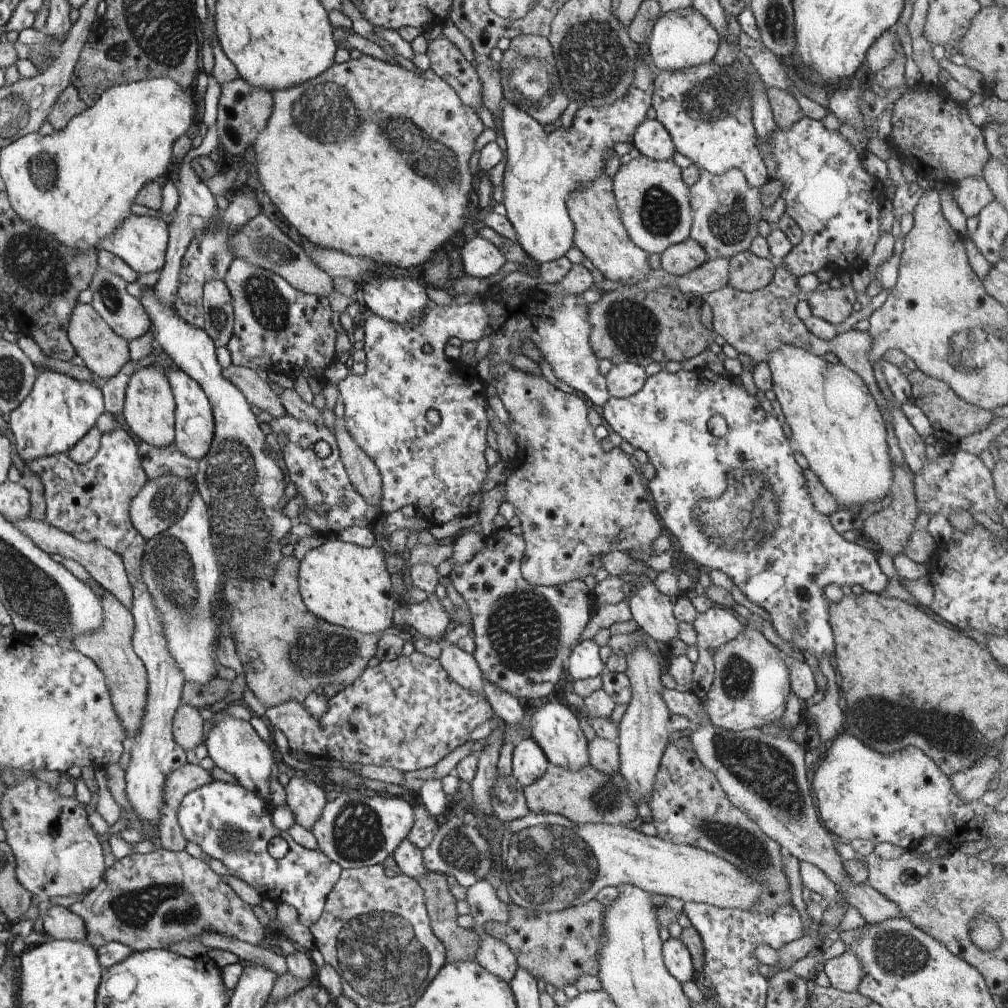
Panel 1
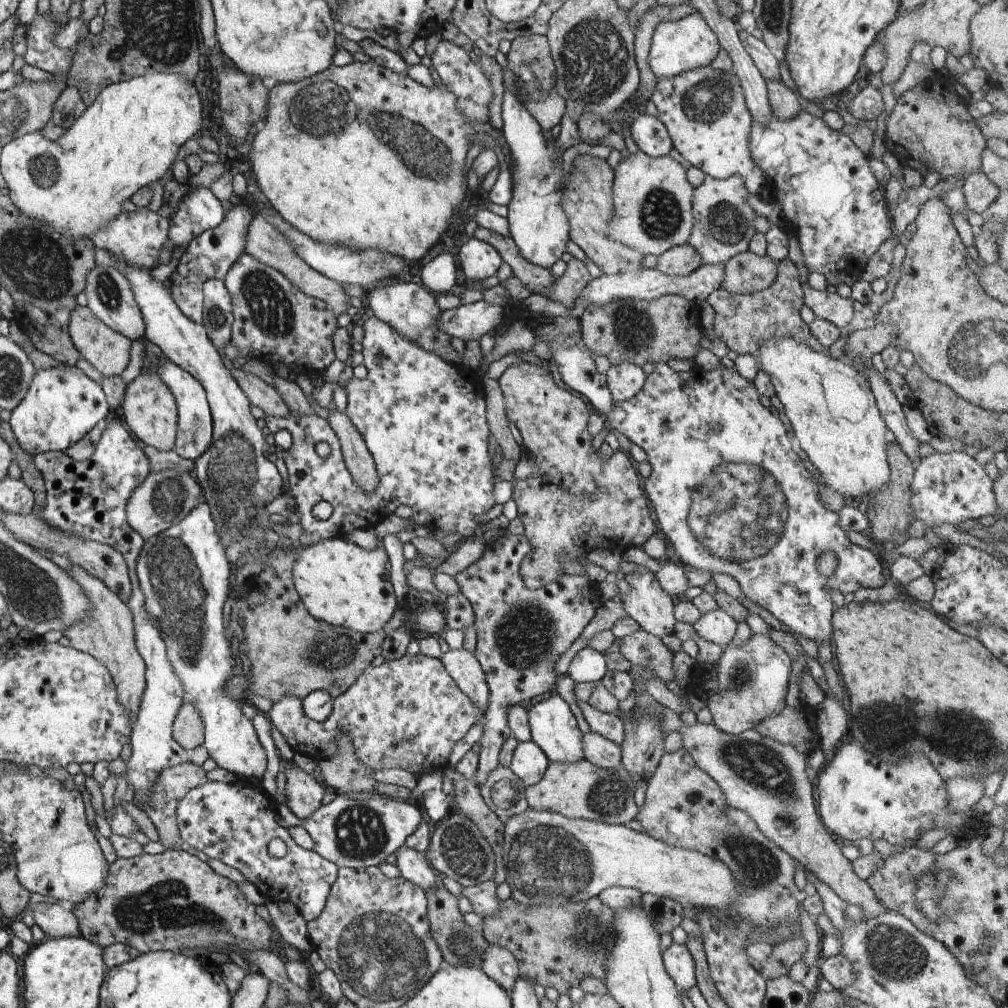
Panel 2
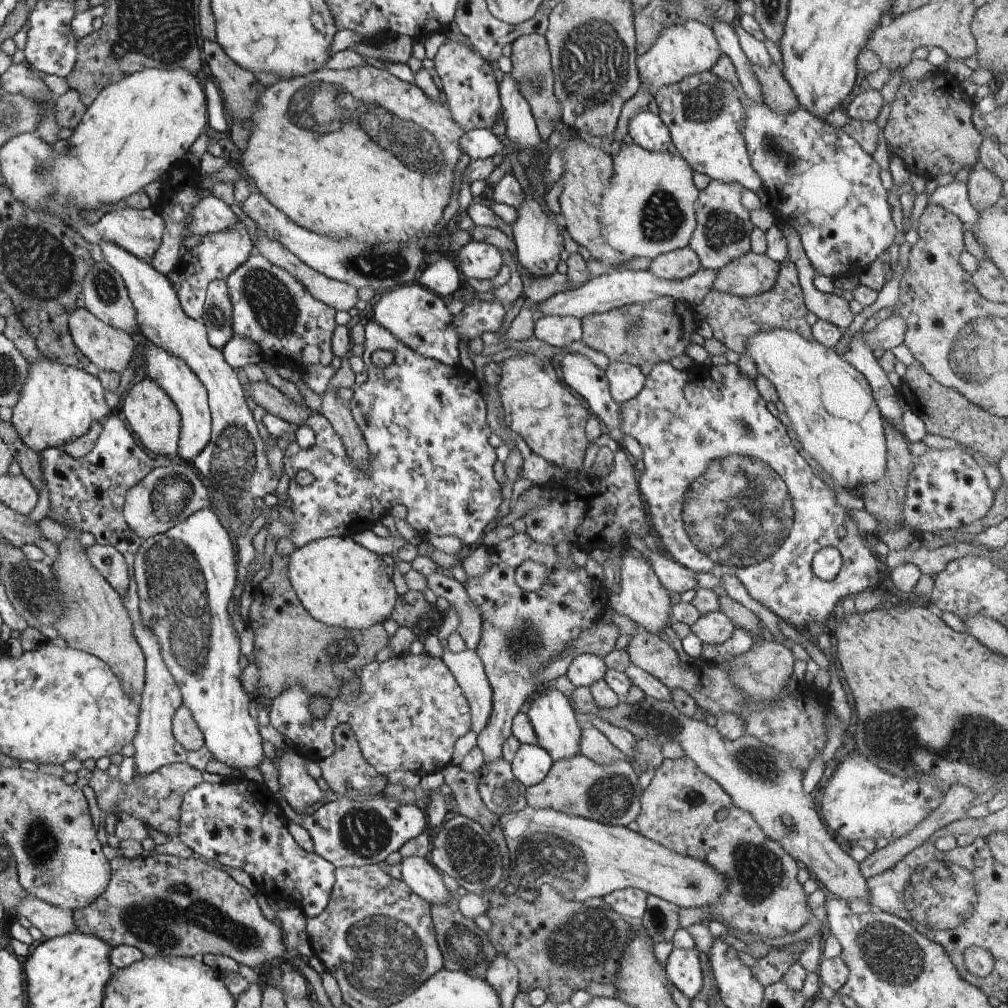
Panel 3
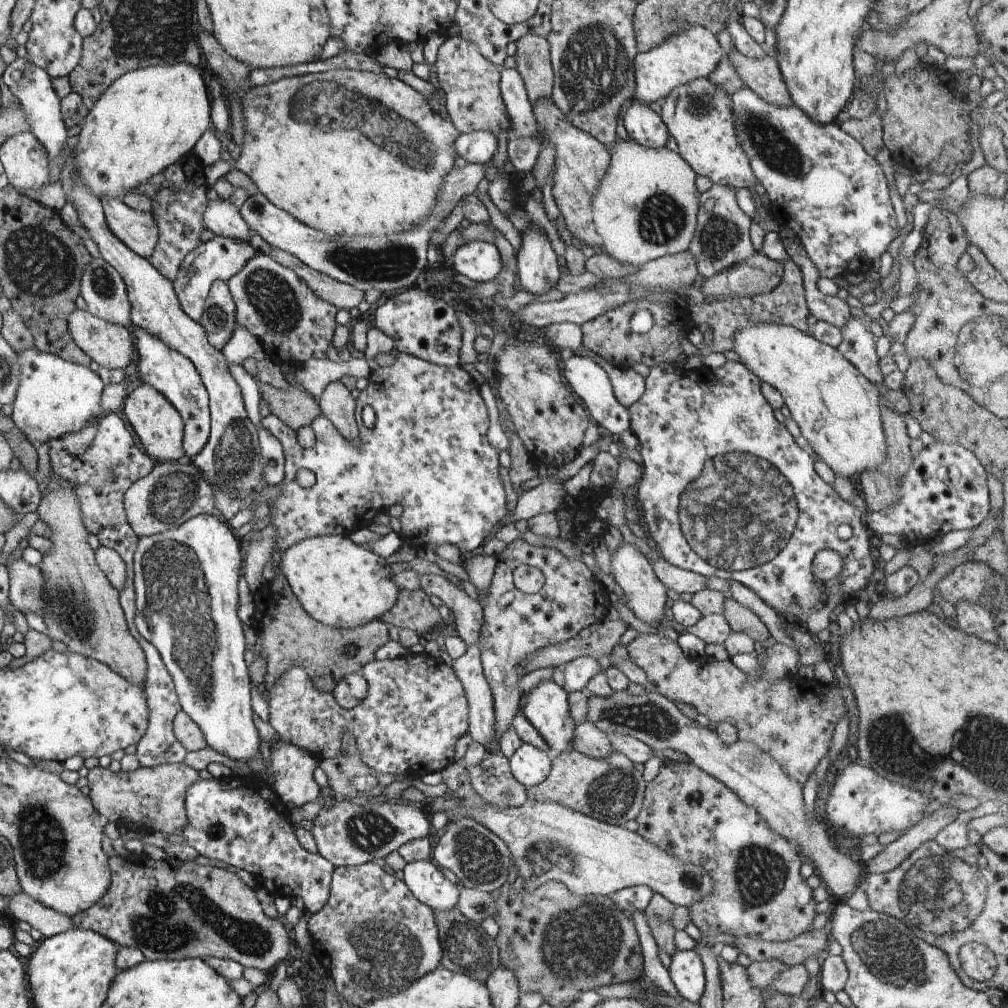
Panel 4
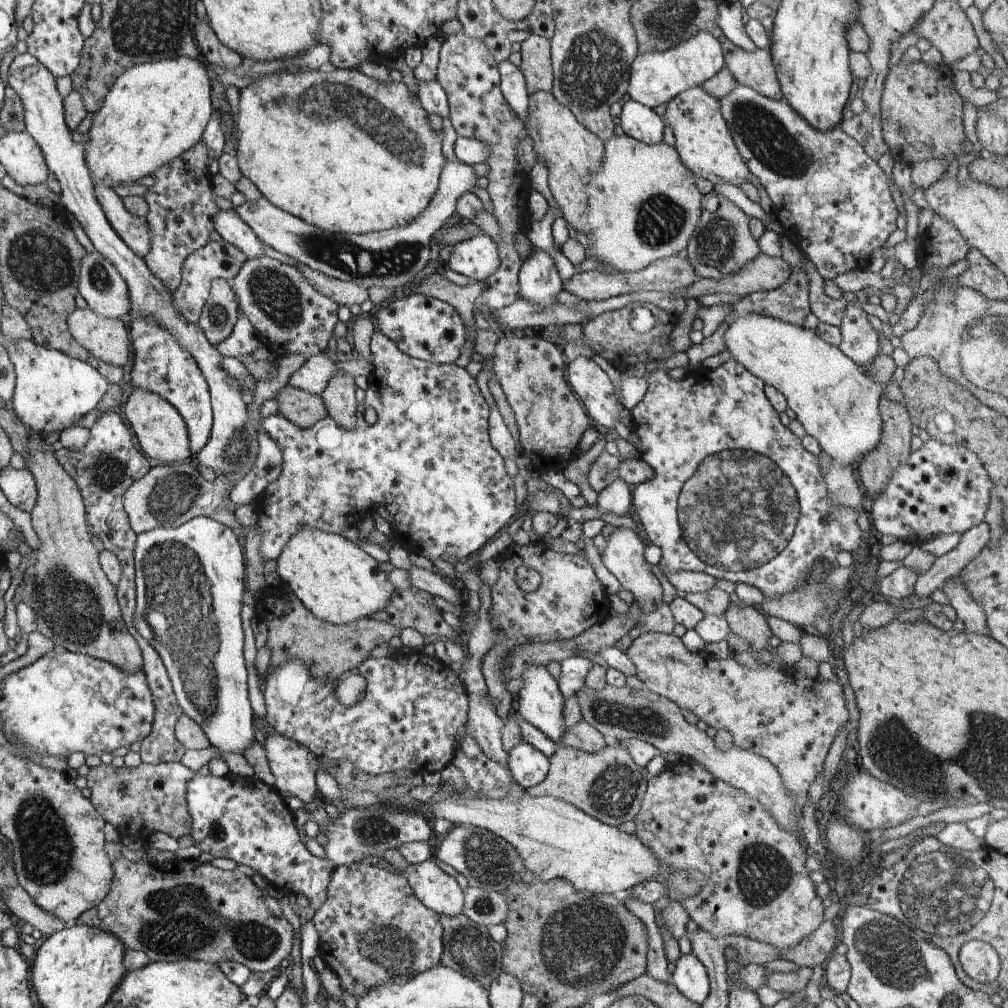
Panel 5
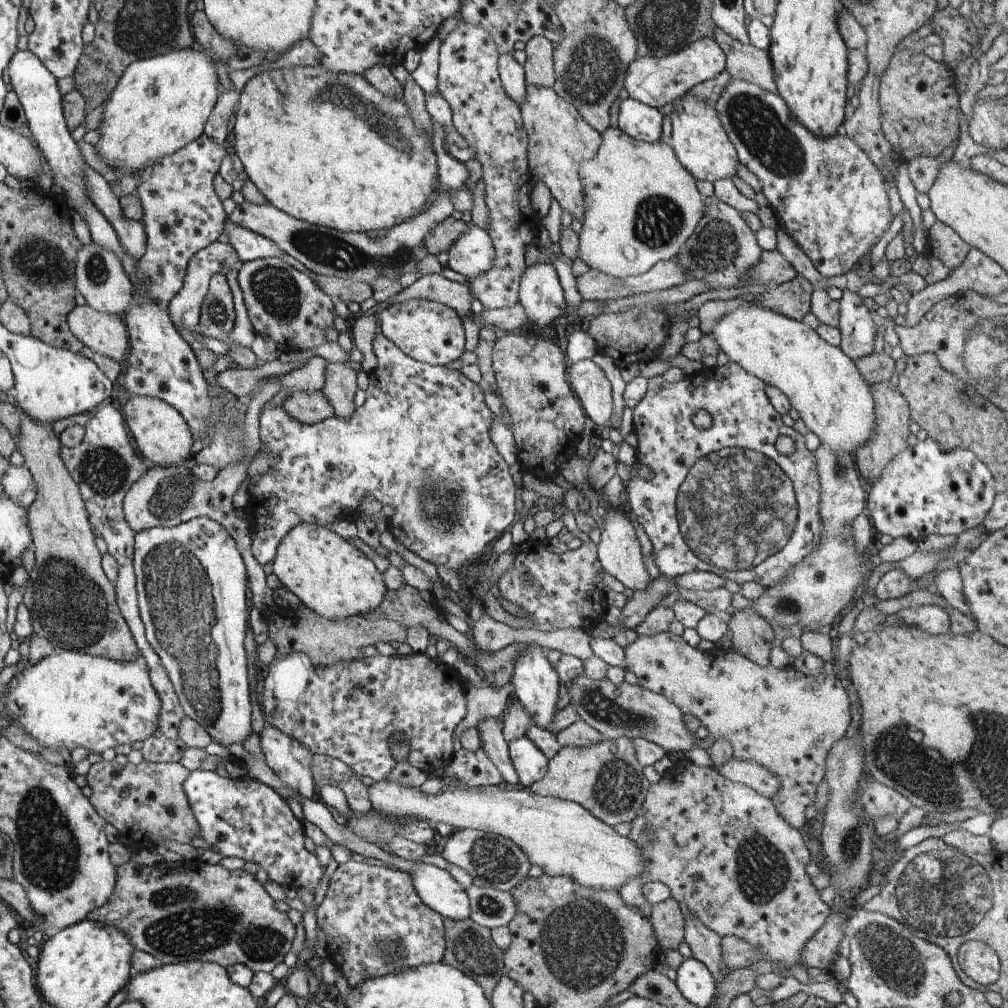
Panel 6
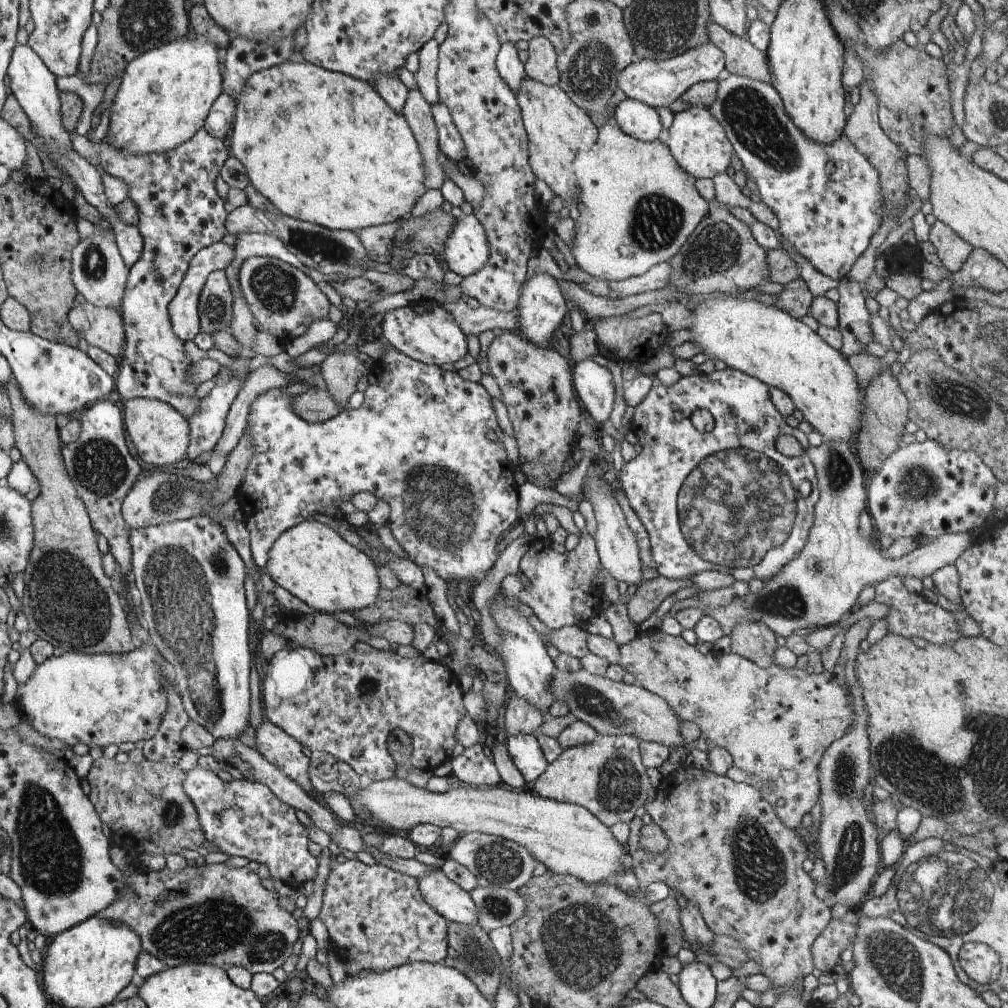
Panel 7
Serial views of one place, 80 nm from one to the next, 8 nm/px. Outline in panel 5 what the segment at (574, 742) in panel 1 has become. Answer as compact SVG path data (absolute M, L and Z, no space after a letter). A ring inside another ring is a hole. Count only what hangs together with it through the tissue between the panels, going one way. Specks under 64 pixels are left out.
M532 666L522 674L521 678L524 679L524 686L518 692L520 693L520 696L518 696L520 702L518 704L518 715L539 728L553 743L560 747L560 742L566 730L568 730L568 726L563 717L565 698L558 683L543 666Z

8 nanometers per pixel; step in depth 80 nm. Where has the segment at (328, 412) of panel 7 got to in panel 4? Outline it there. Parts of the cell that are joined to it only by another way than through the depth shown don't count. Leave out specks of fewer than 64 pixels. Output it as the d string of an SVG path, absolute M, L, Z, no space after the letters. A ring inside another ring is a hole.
M259 383L259 393L261 400L268 402L271 414L295 431L303 426L314 426L314 420L322 415L317 401L310 394L294 387L283 391L266 383Z

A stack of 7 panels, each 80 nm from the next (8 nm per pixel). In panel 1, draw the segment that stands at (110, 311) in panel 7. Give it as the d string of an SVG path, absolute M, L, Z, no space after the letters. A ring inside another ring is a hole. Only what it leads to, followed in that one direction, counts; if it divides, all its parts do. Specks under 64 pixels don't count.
M78 303L73 312L73 320L70 321L69 337L85 366L100 378L116 377L122 366L131 360L126 339L118 335L91 304Z

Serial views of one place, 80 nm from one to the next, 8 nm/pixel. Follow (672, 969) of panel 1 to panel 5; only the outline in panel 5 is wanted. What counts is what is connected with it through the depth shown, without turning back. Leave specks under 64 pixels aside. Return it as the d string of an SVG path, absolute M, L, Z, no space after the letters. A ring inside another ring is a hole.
M690 951L681 954L672 974L673 984L688 1000L701 1005L710 992L710 981L706 967Z

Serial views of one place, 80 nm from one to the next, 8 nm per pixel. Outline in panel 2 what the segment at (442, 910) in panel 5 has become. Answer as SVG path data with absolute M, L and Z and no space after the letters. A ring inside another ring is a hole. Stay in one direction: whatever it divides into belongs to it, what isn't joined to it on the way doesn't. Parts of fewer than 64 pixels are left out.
M402 845L396 852L396 866L407 881L423 888L425 892L437 883L438 873L426 860L425 853Z

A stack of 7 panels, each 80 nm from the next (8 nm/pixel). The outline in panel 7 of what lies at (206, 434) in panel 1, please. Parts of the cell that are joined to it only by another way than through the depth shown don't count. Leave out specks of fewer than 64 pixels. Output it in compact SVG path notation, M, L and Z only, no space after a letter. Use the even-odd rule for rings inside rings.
M200 129L189 141L183 142L180 146L163 153L150 153L147 155L130 155L122 154L122 151L118 151L116 147L113 147L107 142L107 138L104 138L100 144L97 145L98 153L100 154L100 164L103 166L103 172L106 172L112 176L122 178L130 186L129 196L136 204L139 210L139 223L137 224L144 238L144 255L136 262L136 264L129 267L129 280L128 289L125 290L125 296L122 299L120 308L122 309L122 318L125 318L126 329L126 348L123 350L123 354L119 361L121 364L120 370L116 374L118 392L122 395L125 401L135 398L147 398L158 399L164 402L170 402L176 410L182 410L182 414L186 414L186 418L193 417L201 409L201 400L196 398L196 388L199 384L192 378L191 370L193 364L186 353L184 352L184 341L177 337L176 331L173 329L172 319L169 315L169 305L172 304L173 298L176 296L178 289L180 289L181 282L185 278L185 274L189 270L190 262L193 257L197 256L197 253L207 246L213 245L215 242L221 241L222 238L226 238L226 222L230 218L230 202L226 202L217 191L217 178L220 174L220 168L224 164L224 160L228 158L228 152L226 152L226 146L222 144L223 140L216 140L214 136L210 136L206 130Z

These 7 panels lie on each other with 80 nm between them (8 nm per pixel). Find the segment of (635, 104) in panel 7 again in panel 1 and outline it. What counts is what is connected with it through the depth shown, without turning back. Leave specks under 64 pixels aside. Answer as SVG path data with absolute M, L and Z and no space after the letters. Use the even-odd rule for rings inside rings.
M646 118L636 129L632 141L642 155L657 161L670 160L677 151L671 134L658 119Z

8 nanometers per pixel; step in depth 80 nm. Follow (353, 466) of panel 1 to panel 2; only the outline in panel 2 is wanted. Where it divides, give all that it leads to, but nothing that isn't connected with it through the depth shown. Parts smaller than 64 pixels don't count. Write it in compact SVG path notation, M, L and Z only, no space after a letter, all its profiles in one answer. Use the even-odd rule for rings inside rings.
M336 409L330 411L329 425L337 433L345 465L354 482L366 493L374 493L381 480L377 473L376 462L372 460L367 444L360 438L359 430L352 426L352 420L348 420L346 413L340 413Z

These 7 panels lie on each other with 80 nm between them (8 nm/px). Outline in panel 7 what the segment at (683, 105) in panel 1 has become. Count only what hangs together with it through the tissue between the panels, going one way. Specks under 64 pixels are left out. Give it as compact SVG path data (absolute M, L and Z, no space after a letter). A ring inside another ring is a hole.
M692 105L688 110L674 113L667 145L675 161L696 179L713 179L717 174L726 173L734 156L734 147L724 127L706 106Z

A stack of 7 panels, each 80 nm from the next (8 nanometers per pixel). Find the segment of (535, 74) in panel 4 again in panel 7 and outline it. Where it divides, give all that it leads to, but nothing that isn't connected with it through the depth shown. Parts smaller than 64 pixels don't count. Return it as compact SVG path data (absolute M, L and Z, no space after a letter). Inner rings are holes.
M541 36L532 37L528 52L525 76L548 86L558 85L561 76L557 67L557 51L550 40Z

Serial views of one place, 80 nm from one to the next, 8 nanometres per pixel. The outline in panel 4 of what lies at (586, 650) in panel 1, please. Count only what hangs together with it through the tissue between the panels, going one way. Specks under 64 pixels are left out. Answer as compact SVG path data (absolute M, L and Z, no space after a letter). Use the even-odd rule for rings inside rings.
M579 656L561 667L564 672L564 690L567 693L586 689L588 681L600 671L605 670L605 662L591 656Z

